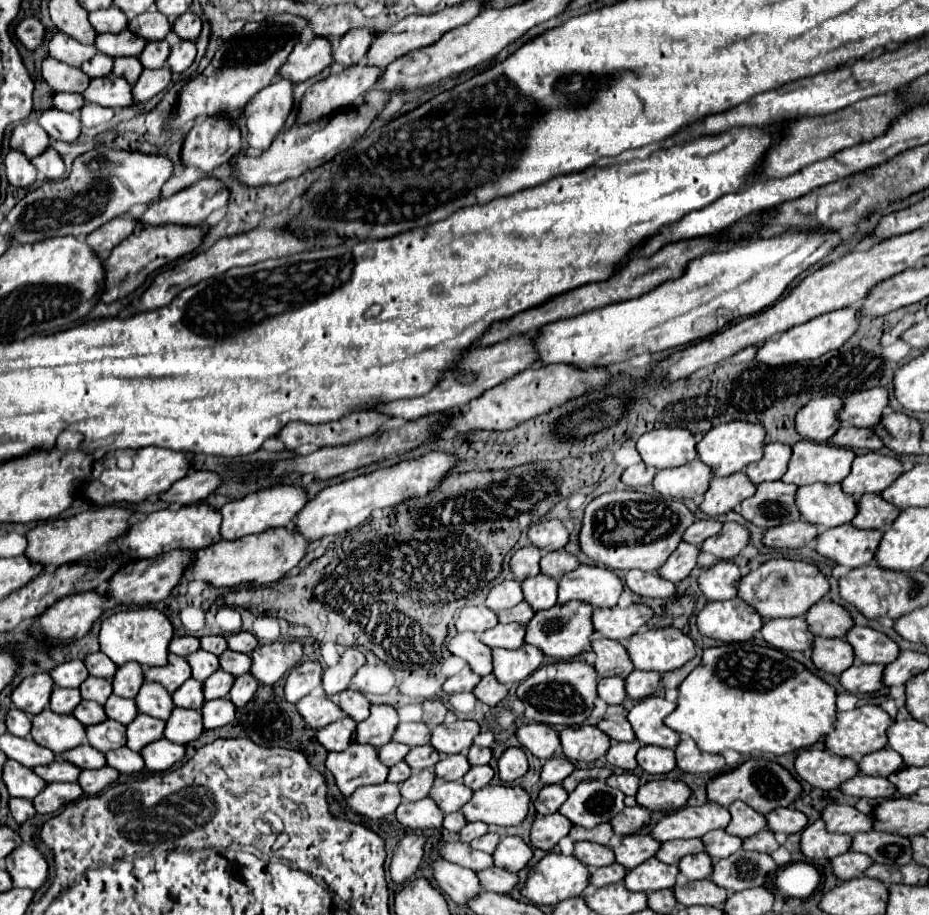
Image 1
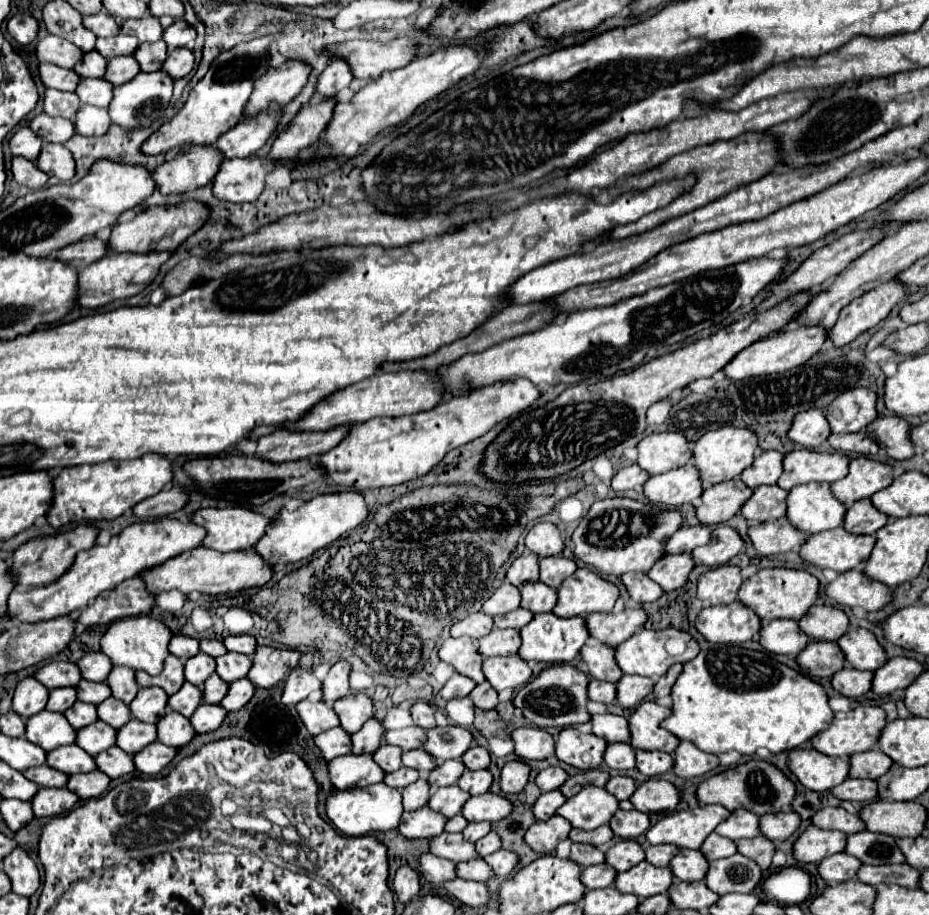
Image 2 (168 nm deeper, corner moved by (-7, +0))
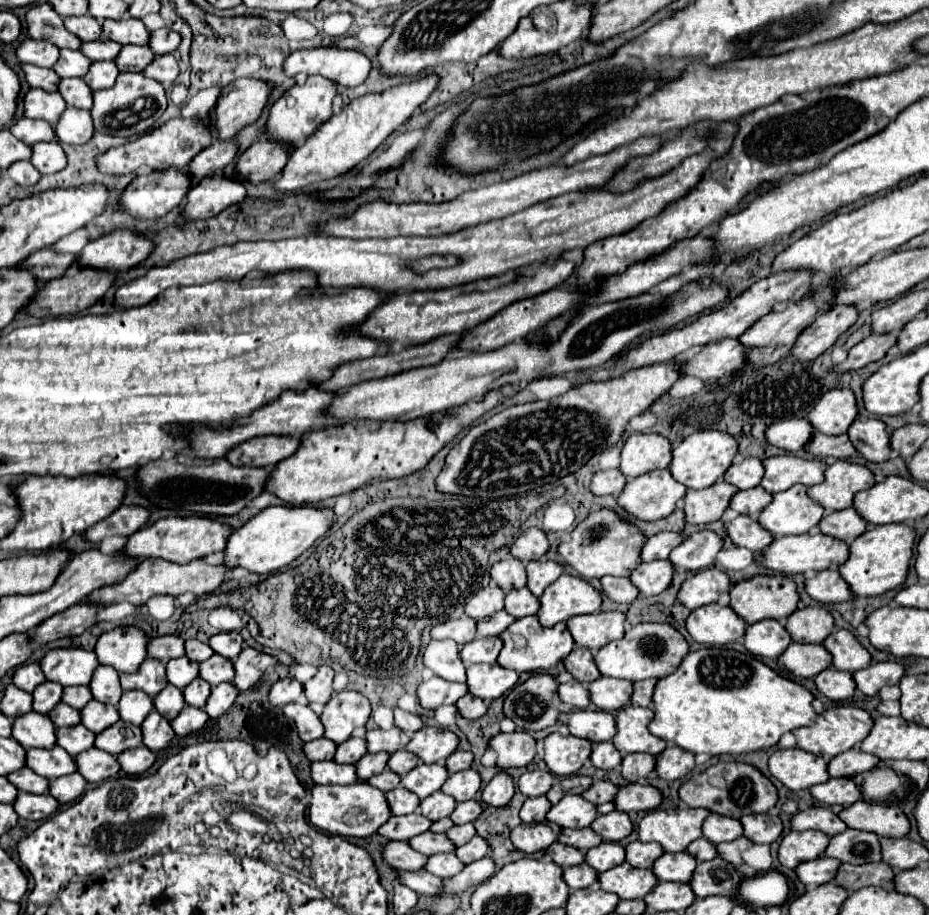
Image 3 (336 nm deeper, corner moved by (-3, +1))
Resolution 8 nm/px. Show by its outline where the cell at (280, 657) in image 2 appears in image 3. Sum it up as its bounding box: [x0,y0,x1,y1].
[232,646,278,690]

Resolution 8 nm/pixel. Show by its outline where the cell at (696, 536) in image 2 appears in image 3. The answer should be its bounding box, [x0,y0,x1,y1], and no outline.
[640,532,684,562]

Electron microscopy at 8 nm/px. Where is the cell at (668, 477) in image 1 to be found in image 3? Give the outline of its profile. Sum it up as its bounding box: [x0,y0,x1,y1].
[618,470,686,522]

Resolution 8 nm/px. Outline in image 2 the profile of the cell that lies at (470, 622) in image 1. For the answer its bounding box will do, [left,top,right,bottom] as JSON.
[450,611,494,639]

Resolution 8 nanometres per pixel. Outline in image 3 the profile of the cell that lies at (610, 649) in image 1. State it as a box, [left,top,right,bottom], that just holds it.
[564,646,600,684]

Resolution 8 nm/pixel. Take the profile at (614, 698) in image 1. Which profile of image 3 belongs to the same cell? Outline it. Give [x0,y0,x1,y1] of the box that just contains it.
[558,680,590,710]

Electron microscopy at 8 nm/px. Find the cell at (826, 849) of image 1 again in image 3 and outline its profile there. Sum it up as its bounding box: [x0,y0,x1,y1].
[778,830,830,868]

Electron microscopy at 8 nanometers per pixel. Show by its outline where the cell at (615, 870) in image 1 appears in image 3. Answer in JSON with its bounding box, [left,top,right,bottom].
[564,864,598,890]

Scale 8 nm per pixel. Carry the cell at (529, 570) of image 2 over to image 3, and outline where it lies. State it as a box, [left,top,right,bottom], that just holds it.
[490,556,526,592]

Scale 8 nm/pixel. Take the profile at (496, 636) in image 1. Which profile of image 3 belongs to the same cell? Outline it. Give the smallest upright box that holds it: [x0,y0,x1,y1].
[460,636,502,666]

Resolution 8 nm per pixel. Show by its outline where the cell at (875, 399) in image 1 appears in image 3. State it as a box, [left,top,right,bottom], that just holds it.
[806,390,856,434]

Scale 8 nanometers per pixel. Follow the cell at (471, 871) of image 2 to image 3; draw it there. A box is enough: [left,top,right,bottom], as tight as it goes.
[424,852,464,878]

